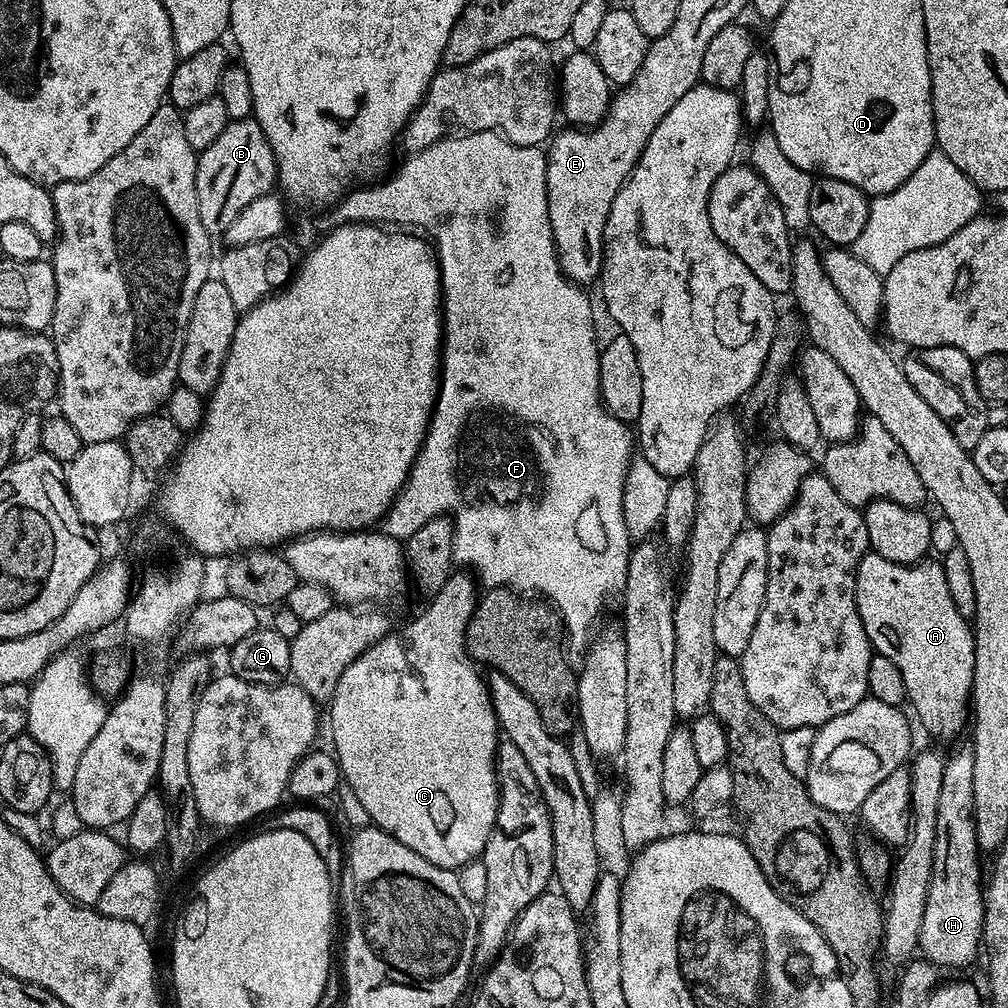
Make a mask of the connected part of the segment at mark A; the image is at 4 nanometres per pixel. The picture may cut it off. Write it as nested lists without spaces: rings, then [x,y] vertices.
[[[865,552],[856,571],[856,605],[873,649],[898,666],[902,682],[906,682],[907,703],[912,703],[921,726],[932,736],[952,740],[963,728],[965,731],[970,720],[976,638],[973,625],[958,614],[954,598],[950,598],[943,563],[932,559],[936,558],[925,558],[917,564],[899,564],[882,558],[877,552]]]

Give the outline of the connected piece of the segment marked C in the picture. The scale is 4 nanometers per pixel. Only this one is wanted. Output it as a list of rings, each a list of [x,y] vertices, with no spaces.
[[[453,571],[452,575],[448,577],[446,586],[439,588],[429,599],[432,601],[429,602],[425,612],[418,613],[409,624],[404,624],[401,628],[399,625],[387,636],[374,642],[374,646],[367,648],[361,656],[354,658],[354,662],[350,662],[350,666],[346,666],[342,678],[338,678],[338,686],[330,701],[333,744],[331,747],[334,749],[336,763],[340,765],[343,783],[348,784],[350,790],[354,790],[354,794],[358,794],[358,802],[362,802],[362,806],[366,806],[369,821],[375,827],[381,828],[383,832],[389,832],[394,838],[398,838],[398,842],[402,842],[402,846],[410,846],[410,850],[422,854],[422,858],[426,858],[426,862],[434,862],[434,866],[453,870],[459,870],[463,864],[470,863],[471,860],[477,859],[483,853],[486,842],[492,833],[492,827],[496,824],[496,811],[500,801],[500,786],[496,782],[496,750],[501,730],[499,724],[496,723],[494,706],[488,693],[485,677],[472,657],[469,656],[468,649],[464,647],[468,619],[471,618],[478,599],[476,588],[478,589],[477,581],[467,571]]]

